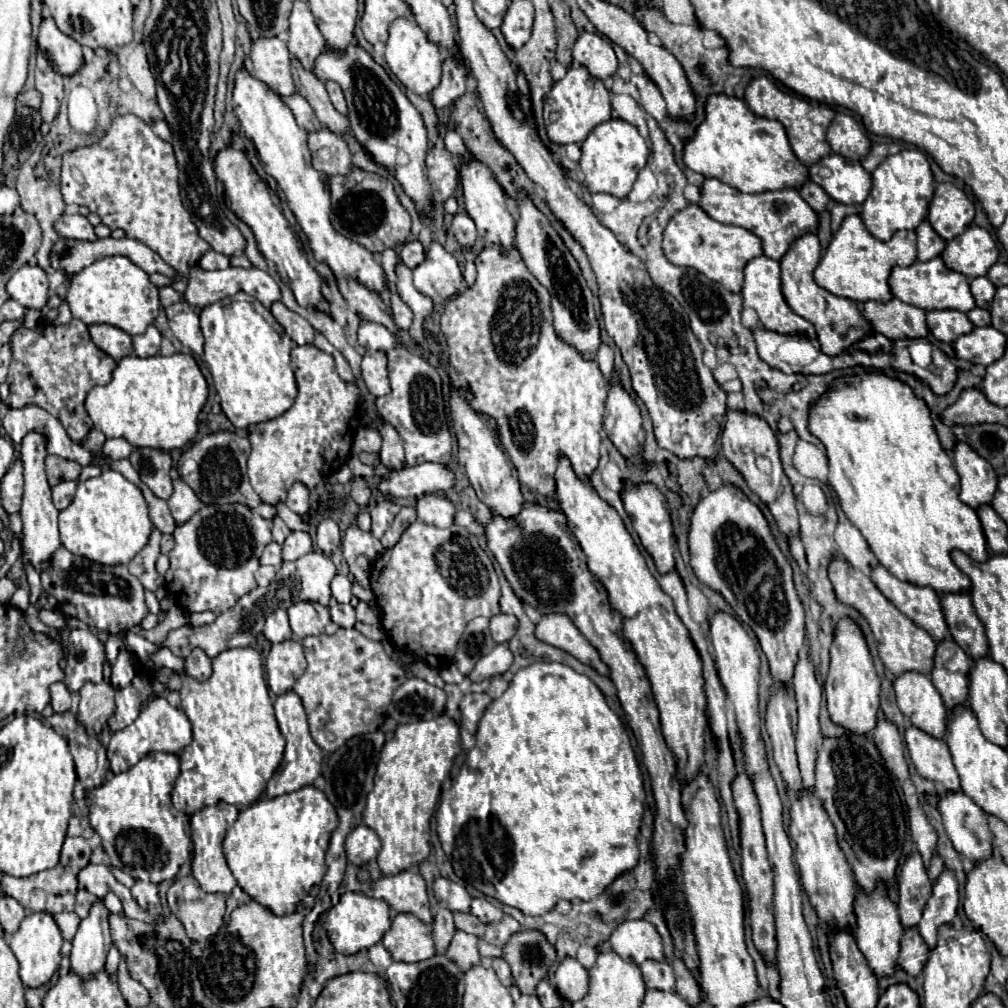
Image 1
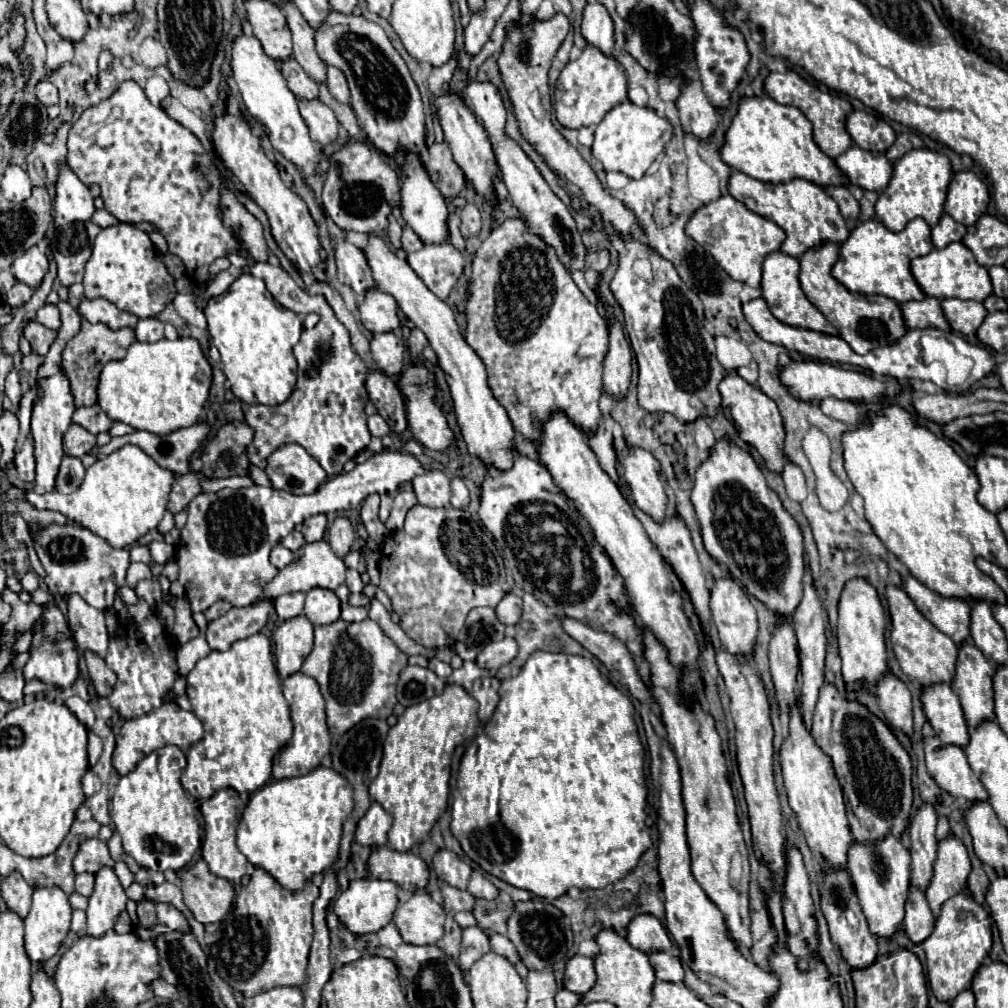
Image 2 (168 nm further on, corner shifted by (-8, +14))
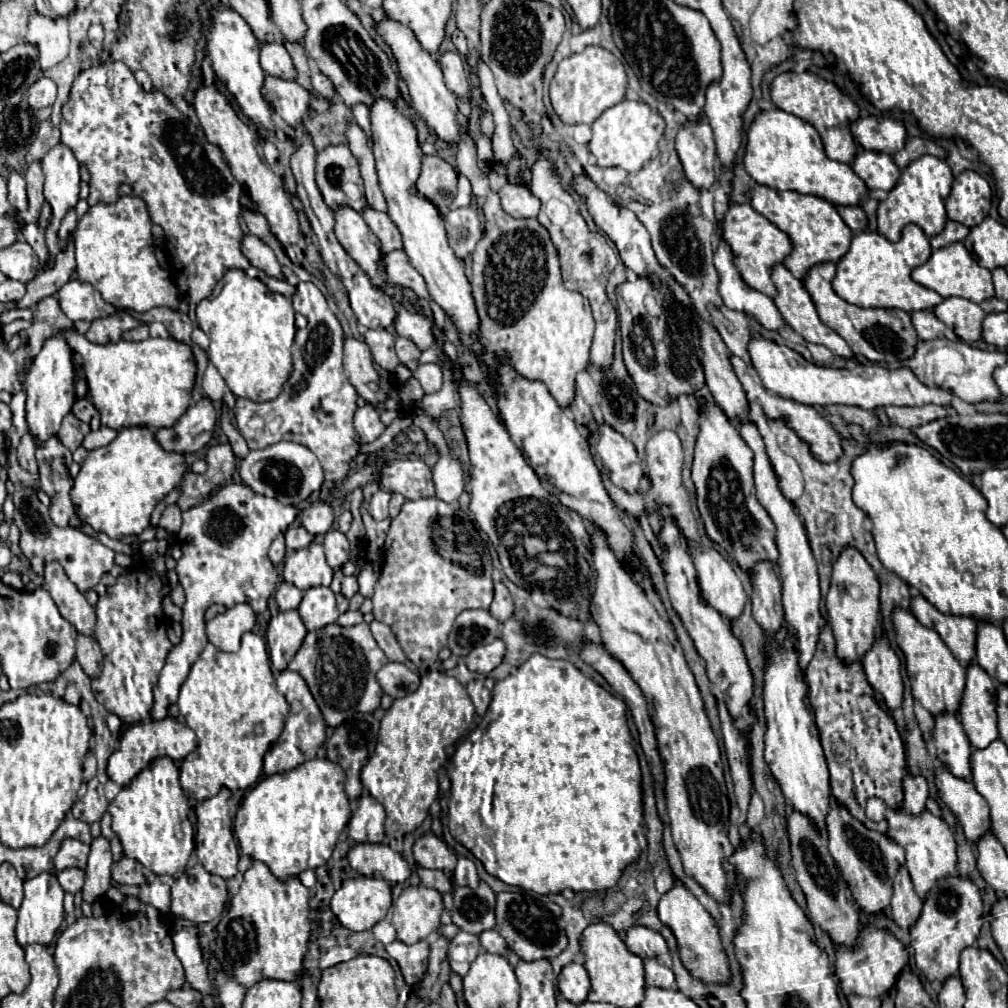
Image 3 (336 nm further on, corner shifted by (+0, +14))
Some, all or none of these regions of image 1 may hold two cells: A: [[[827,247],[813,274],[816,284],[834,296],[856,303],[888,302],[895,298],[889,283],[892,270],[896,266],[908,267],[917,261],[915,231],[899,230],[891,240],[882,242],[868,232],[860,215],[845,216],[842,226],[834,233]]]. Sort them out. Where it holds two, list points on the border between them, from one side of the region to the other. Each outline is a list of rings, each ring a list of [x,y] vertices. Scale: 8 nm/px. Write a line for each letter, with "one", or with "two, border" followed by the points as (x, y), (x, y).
A: one

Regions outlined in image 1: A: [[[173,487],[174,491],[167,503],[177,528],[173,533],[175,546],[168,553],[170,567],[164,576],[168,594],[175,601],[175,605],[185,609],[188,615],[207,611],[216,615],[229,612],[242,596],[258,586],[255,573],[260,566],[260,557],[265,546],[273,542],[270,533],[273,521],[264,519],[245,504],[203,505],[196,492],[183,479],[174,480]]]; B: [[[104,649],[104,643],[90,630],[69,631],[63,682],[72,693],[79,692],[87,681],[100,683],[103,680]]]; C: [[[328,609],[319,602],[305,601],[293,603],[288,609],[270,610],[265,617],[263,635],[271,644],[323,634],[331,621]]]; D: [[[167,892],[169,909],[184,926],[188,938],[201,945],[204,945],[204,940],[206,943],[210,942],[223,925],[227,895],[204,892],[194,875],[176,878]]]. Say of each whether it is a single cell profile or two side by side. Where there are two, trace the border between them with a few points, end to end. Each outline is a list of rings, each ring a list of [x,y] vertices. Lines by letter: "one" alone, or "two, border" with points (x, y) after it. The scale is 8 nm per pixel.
A: two, border (203, 506), (186, 521), (177, 526)
B: one
C: two, border (287, 609), (286, 613), (293, 637)
D: one

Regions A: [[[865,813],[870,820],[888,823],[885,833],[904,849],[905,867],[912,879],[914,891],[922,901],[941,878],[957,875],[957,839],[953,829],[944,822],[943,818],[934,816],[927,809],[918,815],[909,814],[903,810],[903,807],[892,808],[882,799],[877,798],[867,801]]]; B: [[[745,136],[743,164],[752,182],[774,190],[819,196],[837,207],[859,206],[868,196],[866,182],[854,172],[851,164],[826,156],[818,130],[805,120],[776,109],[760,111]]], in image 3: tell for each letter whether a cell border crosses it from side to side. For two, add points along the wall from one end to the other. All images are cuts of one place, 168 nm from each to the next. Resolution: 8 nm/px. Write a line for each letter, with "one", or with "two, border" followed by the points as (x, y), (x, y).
A: one
B: one

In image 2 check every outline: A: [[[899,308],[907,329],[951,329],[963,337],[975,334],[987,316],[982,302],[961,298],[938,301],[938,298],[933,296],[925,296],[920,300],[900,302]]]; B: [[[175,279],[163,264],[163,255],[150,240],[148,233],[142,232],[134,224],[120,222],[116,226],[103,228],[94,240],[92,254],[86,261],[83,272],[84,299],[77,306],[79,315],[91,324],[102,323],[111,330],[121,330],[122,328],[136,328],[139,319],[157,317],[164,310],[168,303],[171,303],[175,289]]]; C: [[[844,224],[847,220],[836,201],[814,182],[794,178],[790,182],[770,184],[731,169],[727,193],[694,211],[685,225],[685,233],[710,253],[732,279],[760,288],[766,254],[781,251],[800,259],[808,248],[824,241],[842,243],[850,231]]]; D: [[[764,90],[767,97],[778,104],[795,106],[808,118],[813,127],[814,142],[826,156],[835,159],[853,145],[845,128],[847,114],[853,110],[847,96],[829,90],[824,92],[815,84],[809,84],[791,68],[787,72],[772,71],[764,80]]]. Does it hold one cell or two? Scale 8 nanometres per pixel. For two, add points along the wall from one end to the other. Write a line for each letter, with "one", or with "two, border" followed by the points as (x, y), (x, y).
A: two, border (940, 301), (940, 307), (950, 328)
B: two, border (85, 297), (88, 299), (104, 297), (120, 309), (129, 311), (139, 318)
C: two, border (726, 193), (750, 210), (771, 219), (785, 233), (779, 250)
D: one

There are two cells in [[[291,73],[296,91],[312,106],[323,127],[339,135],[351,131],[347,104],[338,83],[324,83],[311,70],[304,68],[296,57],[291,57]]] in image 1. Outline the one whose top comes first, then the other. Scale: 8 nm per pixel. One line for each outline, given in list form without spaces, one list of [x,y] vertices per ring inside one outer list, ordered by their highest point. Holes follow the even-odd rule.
[[[291,57],[291,73],[296,91],[312,106],[323,127],[339,135],[351,131],[347,115],[342,115],[333,108],[323,80],[304,68],[296,57]]]
[[[327,81],[325,88],[328,91],[330,101],[332,101],[333,108],[336,108],[340,114],[347,115],[347,104],[339,84],[334,81]]]

